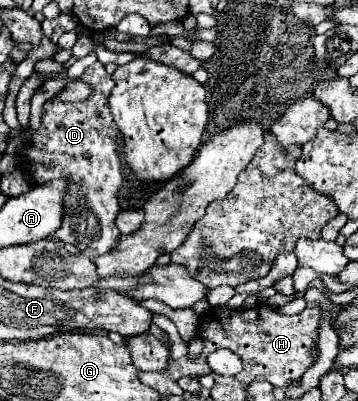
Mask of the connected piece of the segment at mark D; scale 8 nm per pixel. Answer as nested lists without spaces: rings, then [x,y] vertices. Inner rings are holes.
[[[94,62],[90,68],[86,68],[80,80],[92,88],[88,100],[62,102],[60,96],[46,100],[42,106],[44,112],[40,128],[36,132],[30,128],[20,130],[24,146],[16,152],[16,156],[20,160],[20,170],[28,172],[34,184],[40,186],[60,178],[68,182],[62,224],[56,232],[52,232],[50,238],[72,244],[80,248],[90,260],[94,260],[96,256],[108,254],[120,238],[114,220],[120,210],[118,190],[122,184],[122,174],[116,144],[118,130],[108,110],[108,96],[114,88],[114,80],[100,62]]]

